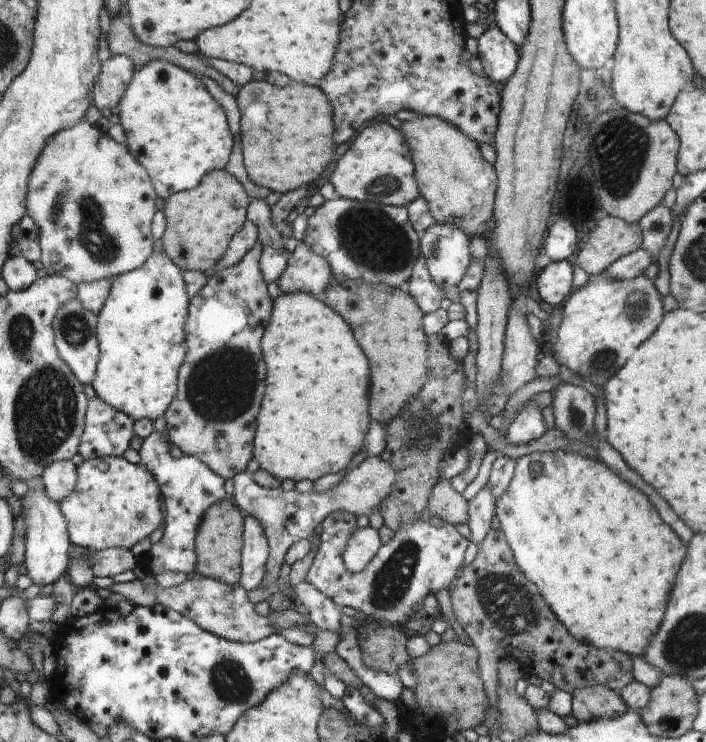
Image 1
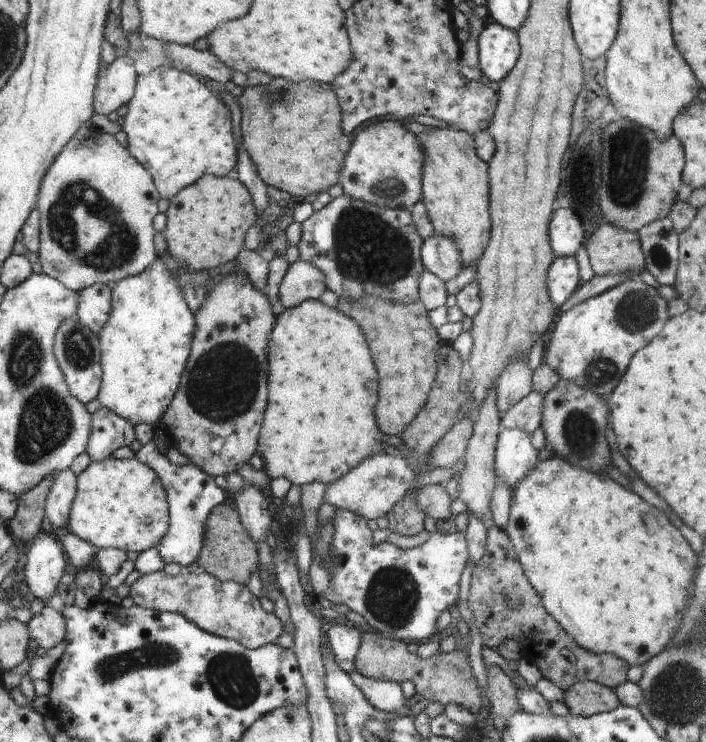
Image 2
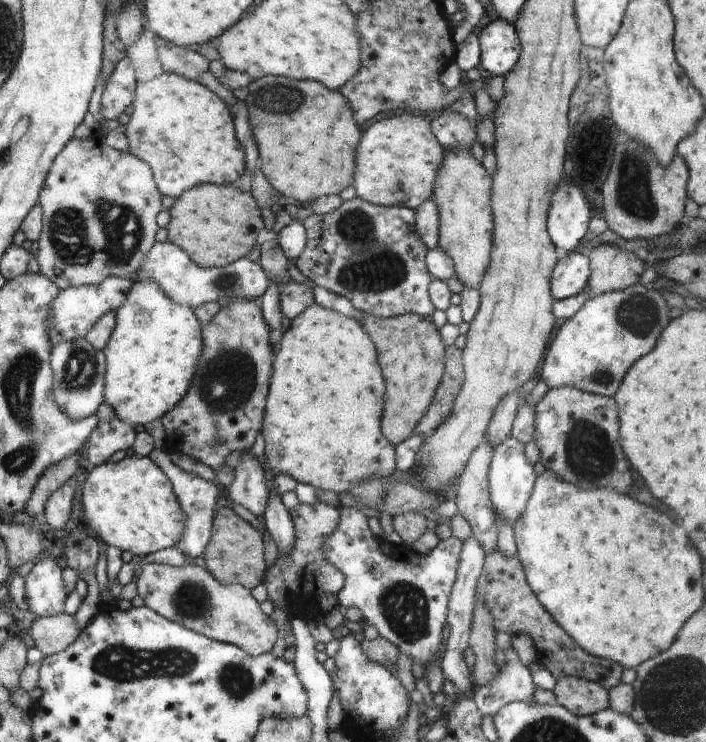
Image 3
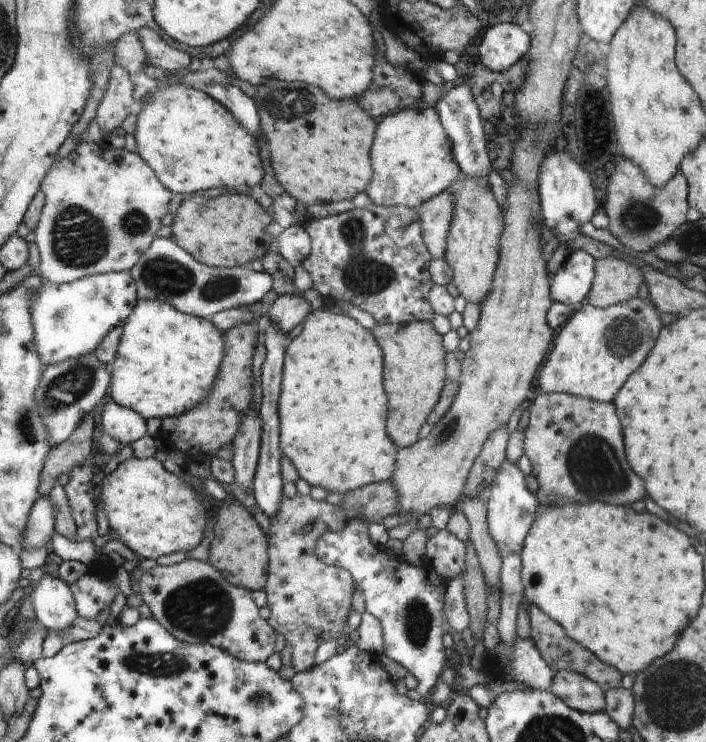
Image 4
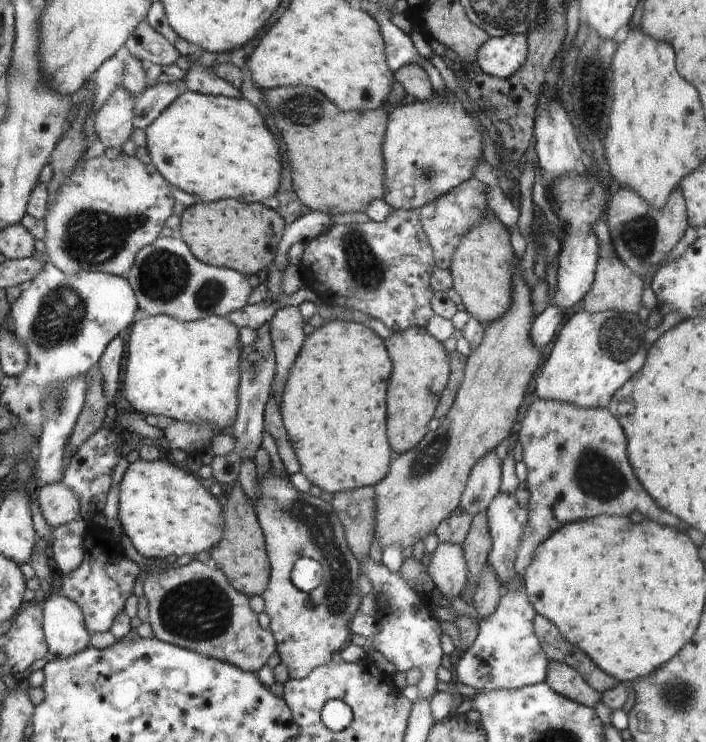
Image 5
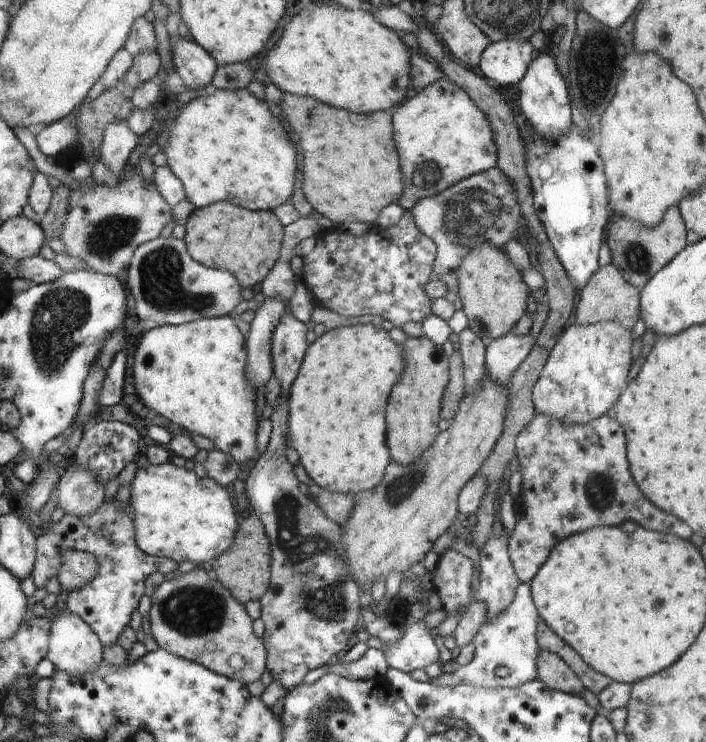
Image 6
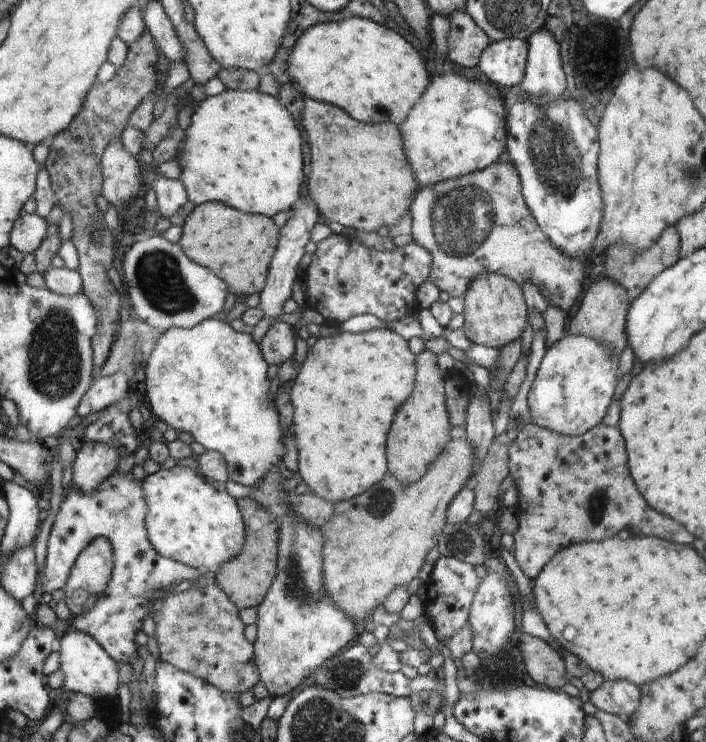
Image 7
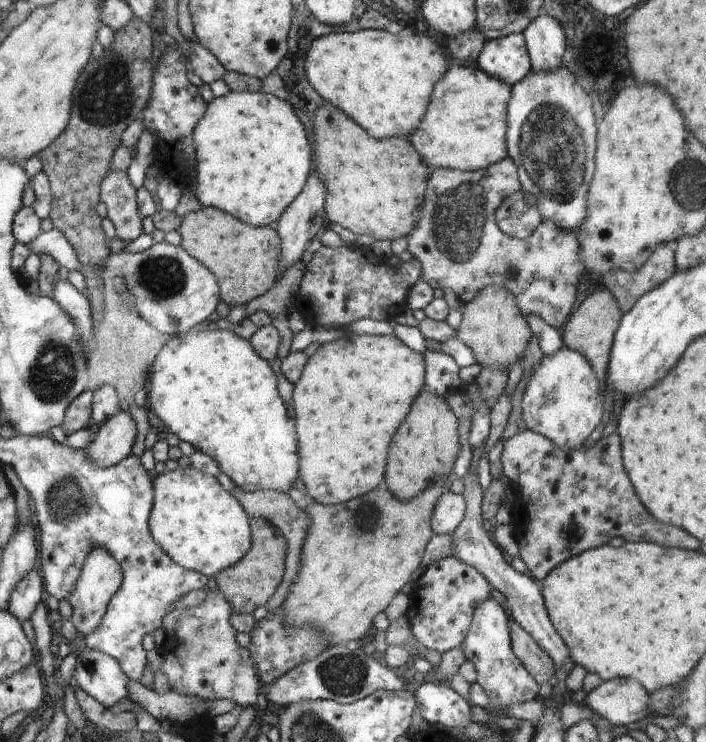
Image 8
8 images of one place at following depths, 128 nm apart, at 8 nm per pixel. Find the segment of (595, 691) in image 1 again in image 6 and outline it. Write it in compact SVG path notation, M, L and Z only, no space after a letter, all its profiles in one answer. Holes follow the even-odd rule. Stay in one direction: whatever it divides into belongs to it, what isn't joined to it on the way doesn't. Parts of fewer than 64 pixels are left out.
M540 649L537 656L537 679L558 692L582 696L586 689L580 676L568 666L563 657L544 649Z

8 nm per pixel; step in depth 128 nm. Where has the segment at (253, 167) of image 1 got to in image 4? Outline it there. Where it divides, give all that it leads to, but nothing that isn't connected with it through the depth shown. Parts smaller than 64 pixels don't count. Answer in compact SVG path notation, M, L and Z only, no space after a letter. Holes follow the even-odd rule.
M270 79L266 84L257 85L253 101L259 114L259 126L262 126L260 129L268 138L275 177L292 198L300 200L306 206L312 206L320 202L352 200L356 194L366 192L368 183L375 174L371 164L371 148L374 146L378 125L374 117L359 105L358 100L337 101L316 85Z

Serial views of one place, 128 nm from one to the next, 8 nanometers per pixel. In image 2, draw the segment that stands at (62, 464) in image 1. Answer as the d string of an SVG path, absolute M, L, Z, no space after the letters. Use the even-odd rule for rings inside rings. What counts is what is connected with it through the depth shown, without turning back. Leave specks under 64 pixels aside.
M68 469L54 476L53 489L47 500L47 517L56 528L68 529L73 506L79 493L79 475Z

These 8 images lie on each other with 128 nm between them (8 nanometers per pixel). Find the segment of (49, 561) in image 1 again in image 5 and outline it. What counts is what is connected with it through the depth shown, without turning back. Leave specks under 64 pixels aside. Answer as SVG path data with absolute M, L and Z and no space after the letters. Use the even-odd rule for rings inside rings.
M50 592L42 604L50 654L30 668L32 673L43 669L52 660L76 656L93 646L92 633L86 626L84 612L74 600L66 597L64 592Z

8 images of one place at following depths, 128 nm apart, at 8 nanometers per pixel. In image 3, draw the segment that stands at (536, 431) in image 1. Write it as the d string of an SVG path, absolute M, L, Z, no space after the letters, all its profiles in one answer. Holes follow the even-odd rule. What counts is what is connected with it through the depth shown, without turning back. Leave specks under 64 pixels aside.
M510 436L497 447L493 448L491 463L489 464L489 495L497 518L506 521L512 528L527 510L527 504L534 494L537 477L534 475L534 464L524 455L524 444Z

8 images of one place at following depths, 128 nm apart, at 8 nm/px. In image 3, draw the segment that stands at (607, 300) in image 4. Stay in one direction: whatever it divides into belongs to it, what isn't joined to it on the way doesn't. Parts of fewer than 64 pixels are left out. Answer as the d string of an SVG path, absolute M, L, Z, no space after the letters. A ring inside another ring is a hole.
M608 244L593 248L588 258L591 260L591 287L588 289L591 297L634 286L648 265L645 257Z

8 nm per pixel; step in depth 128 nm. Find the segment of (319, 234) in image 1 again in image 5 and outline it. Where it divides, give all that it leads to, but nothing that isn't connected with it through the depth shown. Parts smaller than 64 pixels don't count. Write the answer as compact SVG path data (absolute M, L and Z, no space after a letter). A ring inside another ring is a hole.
M392 209L384 221L335 224L324 234L306 242L299 268L305 284L321 299L336 306L352 308L382 321L393 332L416 326L427 327L432 318L431 276L435 271L434 250L424 233L422 218L416 210Z

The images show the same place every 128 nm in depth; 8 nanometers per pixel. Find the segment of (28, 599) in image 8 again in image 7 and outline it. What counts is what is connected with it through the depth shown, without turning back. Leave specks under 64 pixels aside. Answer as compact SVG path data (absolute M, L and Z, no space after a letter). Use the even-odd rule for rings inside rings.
M33 545L20 549L8 561L5 561L3 586L19 601L26 600L28 596L36 592L38 558L36 558L36 548Z

